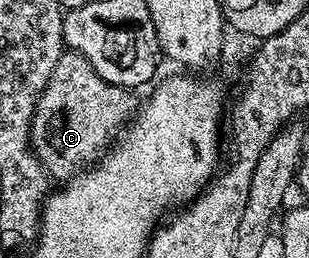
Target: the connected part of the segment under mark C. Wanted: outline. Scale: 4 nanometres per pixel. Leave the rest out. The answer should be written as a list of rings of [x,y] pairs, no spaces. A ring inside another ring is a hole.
[[[67,49],[56,60],[30,125],[30,146],[51,179],[66,180],[79,173],[89,163],[86,161],[111,141],[110,134],[117,135],[125,127],[136,113],[136,101],[130,94],[129,89],[105,82],[90,61],[75,50]]]

